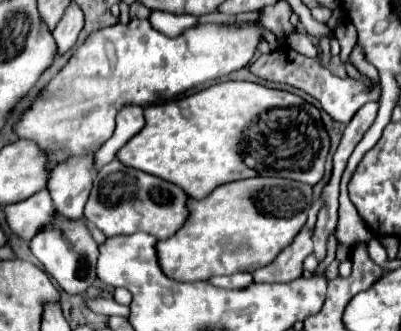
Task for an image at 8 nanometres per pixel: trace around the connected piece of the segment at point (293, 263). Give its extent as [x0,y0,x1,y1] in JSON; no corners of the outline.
[255,228,313,282]

